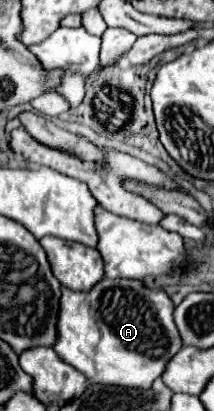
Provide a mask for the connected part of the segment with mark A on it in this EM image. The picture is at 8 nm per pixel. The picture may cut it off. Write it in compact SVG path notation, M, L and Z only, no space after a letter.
M102 279L90 291L68 291L62 287L60 299L60 339L54 351L60 359L78 369L90 383L152 389L152 383L164 373L168 361L184 347L178 327L174 323L174 303L164 289L148 287L140 279Z

